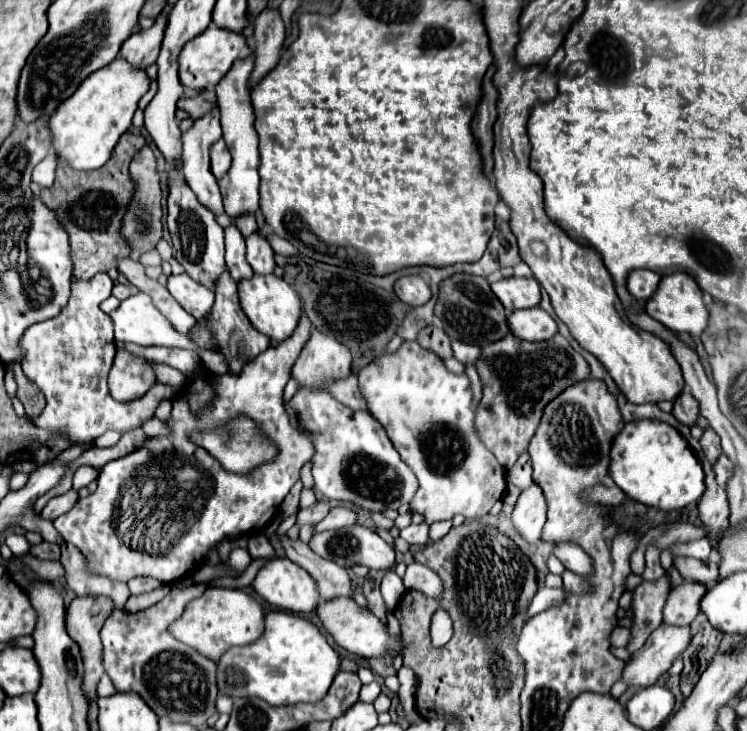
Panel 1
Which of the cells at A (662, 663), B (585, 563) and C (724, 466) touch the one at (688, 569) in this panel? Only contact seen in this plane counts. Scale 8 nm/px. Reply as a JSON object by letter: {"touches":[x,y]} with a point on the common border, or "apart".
{"A":"apart","B":"apart","C":"apart"}

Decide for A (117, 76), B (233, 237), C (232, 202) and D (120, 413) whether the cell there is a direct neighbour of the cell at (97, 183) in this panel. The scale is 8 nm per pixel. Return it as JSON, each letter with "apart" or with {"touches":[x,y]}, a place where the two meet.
{"A":{"touches":[101,165]},"B":"apart","C":"apart","D":{"touches":[90,278]}}

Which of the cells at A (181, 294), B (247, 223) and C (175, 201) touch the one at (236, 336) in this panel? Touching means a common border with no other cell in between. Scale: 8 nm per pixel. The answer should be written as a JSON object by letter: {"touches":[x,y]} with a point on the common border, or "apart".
{"A":{"touches":[212,304]},"B":"apart","C":{"touches":[218,277]}}

